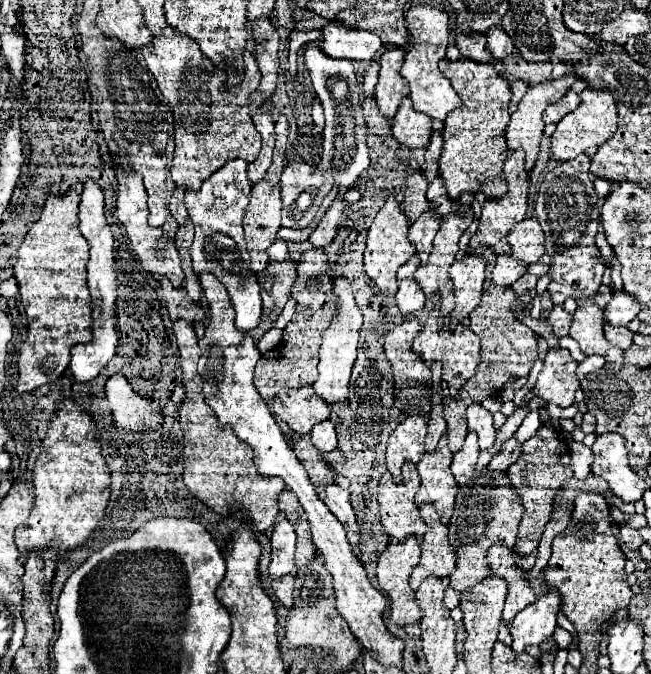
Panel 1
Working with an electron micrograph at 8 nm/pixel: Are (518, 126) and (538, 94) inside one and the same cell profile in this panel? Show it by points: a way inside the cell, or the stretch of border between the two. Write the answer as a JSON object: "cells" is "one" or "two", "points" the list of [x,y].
{"cells":"one","points":[[531,111]]}

